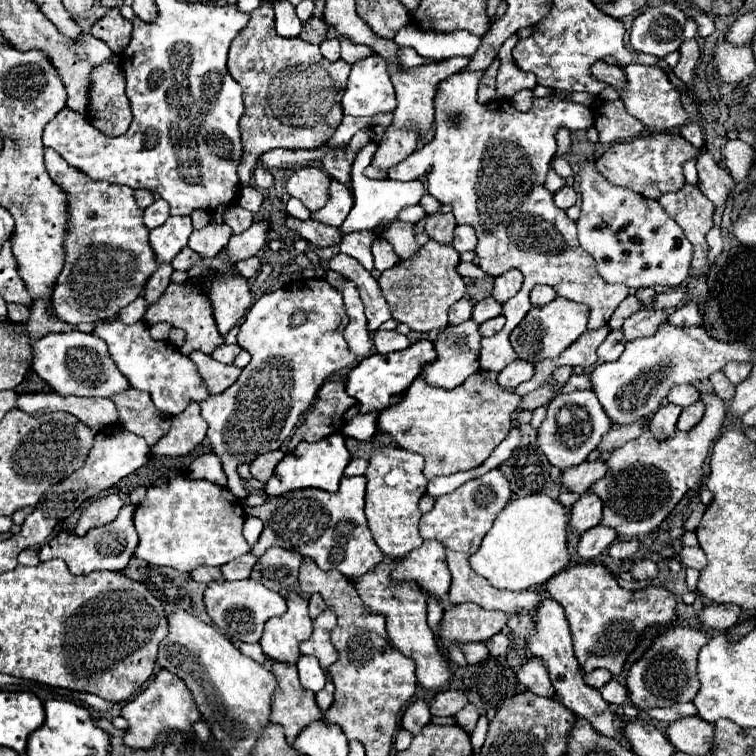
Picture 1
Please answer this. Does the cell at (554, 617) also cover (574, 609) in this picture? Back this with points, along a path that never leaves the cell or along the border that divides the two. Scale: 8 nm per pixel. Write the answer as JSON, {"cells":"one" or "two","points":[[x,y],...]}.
{"cells":"two","points":[[545,595],[558,602],[564,609],[573,640],[574,654],[585,673]]}

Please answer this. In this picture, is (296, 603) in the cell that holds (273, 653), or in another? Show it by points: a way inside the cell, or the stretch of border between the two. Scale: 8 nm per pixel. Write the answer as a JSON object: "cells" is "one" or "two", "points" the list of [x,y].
{"cells":"one","points":[[282,646]]}

